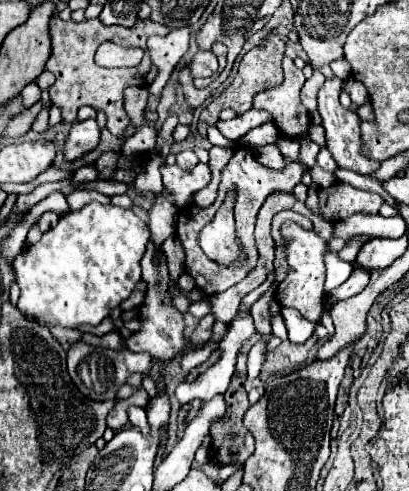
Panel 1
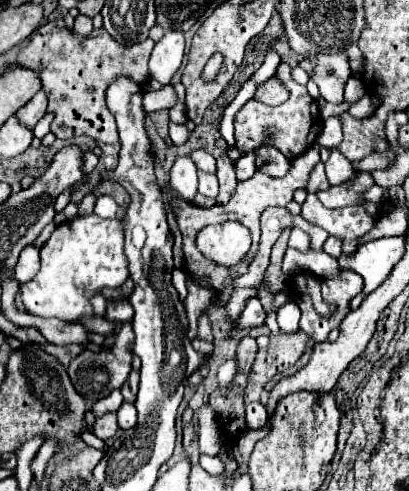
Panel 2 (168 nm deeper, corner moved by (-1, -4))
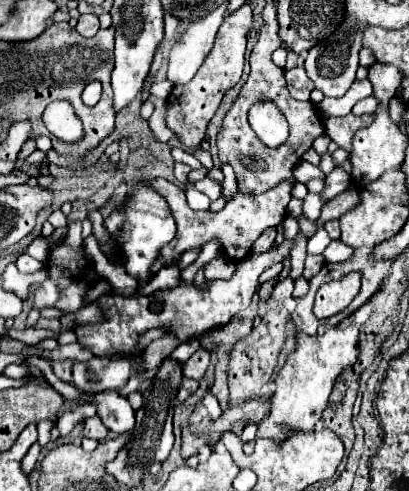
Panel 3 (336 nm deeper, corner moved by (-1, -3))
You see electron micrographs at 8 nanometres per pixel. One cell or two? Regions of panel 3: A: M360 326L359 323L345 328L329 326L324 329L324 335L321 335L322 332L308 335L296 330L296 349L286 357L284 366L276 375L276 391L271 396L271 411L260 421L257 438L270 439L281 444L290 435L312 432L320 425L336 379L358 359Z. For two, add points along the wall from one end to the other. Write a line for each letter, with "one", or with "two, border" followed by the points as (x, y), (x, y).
A: one

